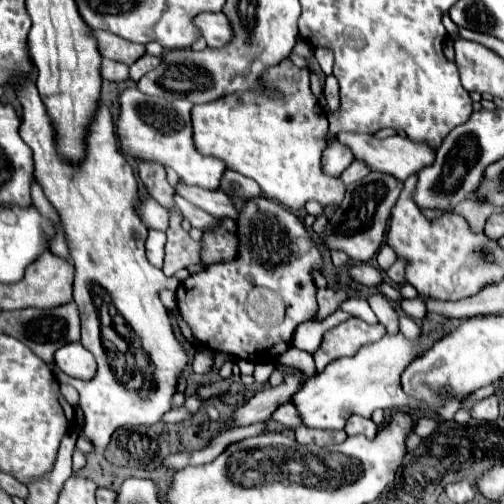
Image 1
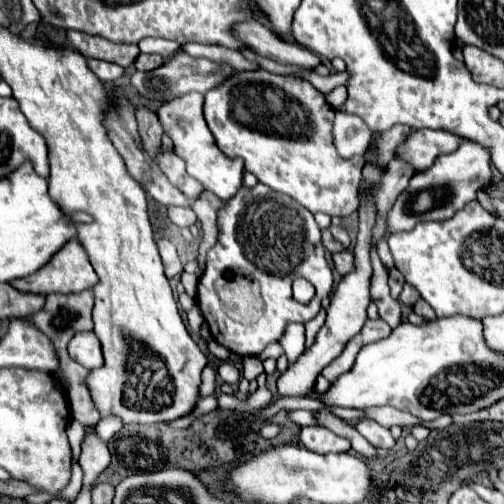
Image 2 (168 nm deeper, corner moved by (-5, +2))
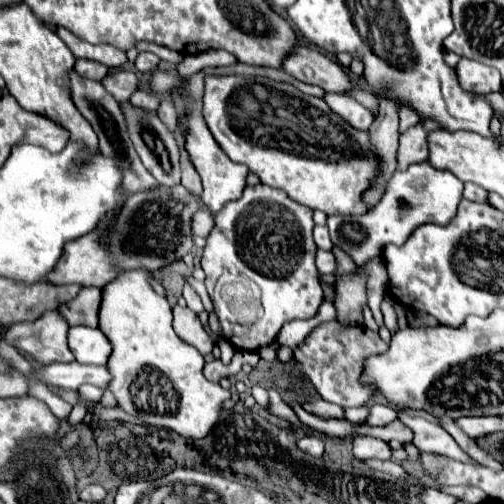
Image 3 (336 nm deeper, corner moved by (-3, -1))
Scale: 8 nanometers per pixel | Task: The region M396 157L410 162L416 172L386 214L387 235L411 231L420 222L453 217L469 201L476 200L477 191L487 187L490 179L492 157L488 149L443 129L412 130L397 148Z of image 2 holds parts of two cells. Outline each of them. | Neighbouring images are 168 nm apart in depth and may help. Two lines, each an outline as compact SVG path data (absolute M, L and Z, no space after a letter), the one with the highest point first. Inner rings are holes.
M443 129L412 130L409 137L397 148L396 157L404 158L416 171L421 171L434 165L440 156L456 151L463 140L464 137Z
M464 139L456 151L440 156L431 167L416 171L386 214L386 234L408 232L420 222L444 221L453 217L469 201L476 200L479 189L487 187L490 164L492 157L488 149L482 148L476 141Z

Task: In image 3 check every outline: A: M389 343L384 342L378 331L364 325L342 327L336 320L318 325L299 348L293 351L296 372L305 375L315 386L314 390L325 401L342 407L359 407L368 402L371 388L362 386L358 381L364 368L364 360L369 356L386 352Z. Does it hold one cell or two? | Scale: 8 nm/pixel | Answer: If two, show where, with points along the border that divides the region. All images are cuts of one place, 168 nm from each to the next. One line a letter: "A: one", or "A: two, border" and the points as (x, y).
A: one

